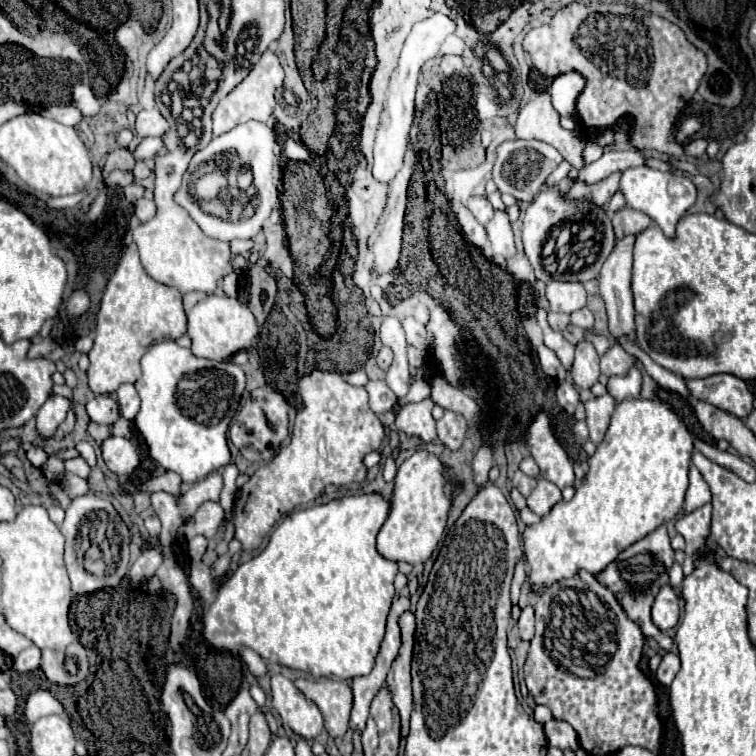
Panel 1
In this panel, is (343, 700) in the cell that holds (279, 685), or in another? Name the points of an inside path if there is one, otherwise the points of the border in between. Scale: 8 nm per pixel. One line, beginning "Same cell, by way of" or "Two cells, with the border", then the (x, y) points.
Two cells, with the border (294, 680), (297, 689), (300, 689), (303, 695), (313, 701), (319, 708), (319, 711), (321, 711), (324, 719), (325, 733)

